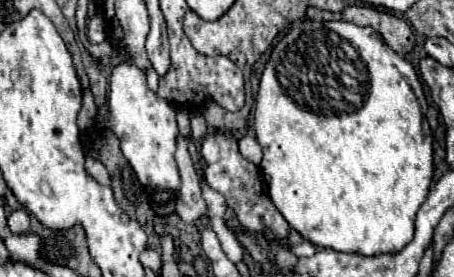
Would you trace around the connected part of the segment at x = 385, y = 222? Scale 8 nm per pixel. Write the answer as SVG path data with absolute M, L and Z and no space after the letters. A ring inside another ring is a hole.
M302 20L296 22L290 32L274 46L270 60L262 72L260 78L260 90L255 99L254 130L258 144L264 150L264 158L260 162L262 182L264 188L274 202L274 206L282 212L286 222L298 230L306 240L320 248L332 248L336 252L360 252L366 256L382 254L382 252L398 252L402 250L410 238L414 236L414 220L416 212L426 200L434 176L434 164L432 164L432 132L426 126L424 116L428 105L424 96L423 84L418 80L418 74L414 66L398 56L392 48L384 44L384 38L378 30L370 26L356 26L352 22L344 20L332 20L332 22L316 22L316 20Z

